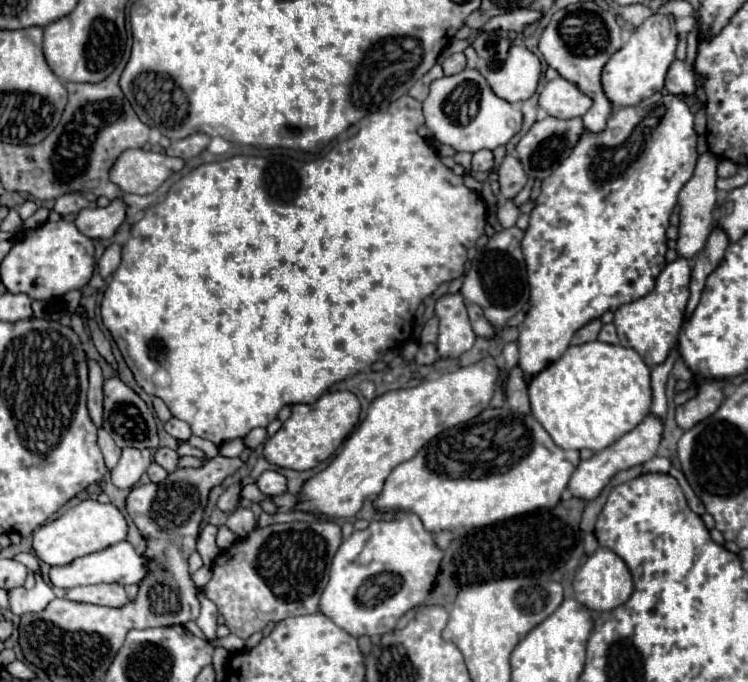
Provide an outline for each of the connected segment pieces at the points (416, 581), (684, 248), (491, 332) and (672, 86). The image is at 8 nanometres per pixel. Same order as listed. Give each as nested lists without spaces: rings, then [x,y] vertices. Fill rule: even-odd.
[[[406,515],[398,521],[372,521],[364,531],[354,531],[334,555],[330,567],[330,581],[320,597],[320,613],[330,617],[340,629],[352,637],[384,635],[396,627],[396,621],[410,609],[418,607],[434,587],[442,551],[434,545],[432,535],[422,529],[422,521],[414,515]]]
[[[712,153],[700,155],[692,179],[680,191],[680,199],[678,199],[680,225],[678,225],[678,239],[676,240],[676,251],[680,257],[690,259],[696,253],[700,253],[706,245],[710,229],[714,227],[712,213],[716,209],[716,165],[718,165],[718,159]]]
[[[466,303],[466,309],[468,309],[468,317],[470,317],[470,323],[472,323],[472,329],[478,337],[494,337],[496,335],[496,327],[492,327],[484,315],[482,315],[482,309],[478,309],[478,305],[474,303]]]
[[[676,59],[670,65],[666,75],[666,91],[678,97],[692,97],[696,93],[696,79],[686,63]]]

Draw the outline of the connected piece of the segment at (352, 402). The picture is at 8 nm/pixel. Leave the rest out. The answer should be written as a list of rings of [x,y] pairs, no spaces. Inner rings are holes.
[[[332,391],[324,393],[312,405],[294,405],[292,415],[284,421],[274,437],[264,443],[264,457],[286,469],[308,471],[314,469],[320,461],[326,461],[348,437],[360,417],[360,401],[350,391]]]

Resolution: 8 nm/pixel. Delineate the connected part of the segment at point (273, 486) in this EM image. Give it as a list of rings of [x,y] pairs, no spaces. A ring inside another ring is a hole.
[[[264,471],[264,473],[258,477],[256,485],[260,487],[262,493],[266,493],[266,495],[270,495],[270,497],[276,497],[276,495],[286,493],[286,477],[280,475],[278,471]]]

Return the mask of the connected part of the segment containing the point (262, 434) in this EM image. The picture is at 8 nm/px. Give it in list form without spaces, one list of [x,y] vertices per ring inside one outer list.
[[[256,427],[256,429],[252,429],[252,431],[244,437],[246,447],[252,449],[252,451],[254,451],[254,449],[264,441],[264,439],[266,439],[266,429],[264,429],[264,427]]]

